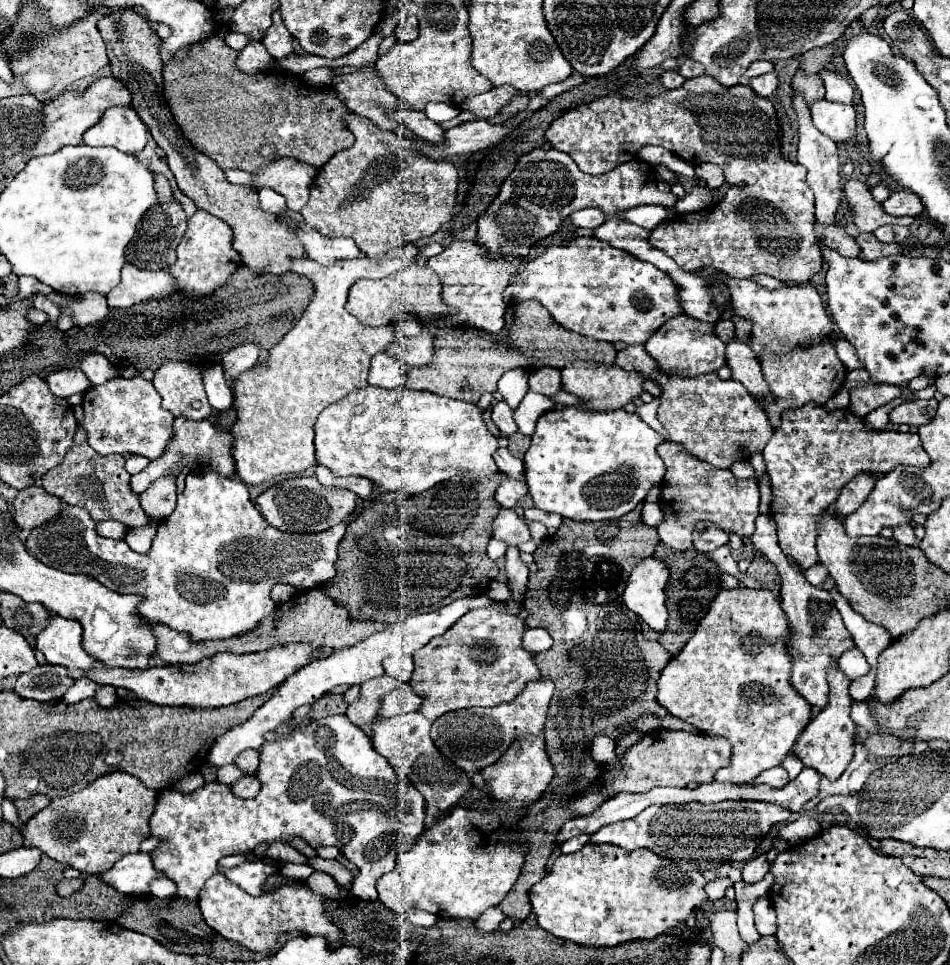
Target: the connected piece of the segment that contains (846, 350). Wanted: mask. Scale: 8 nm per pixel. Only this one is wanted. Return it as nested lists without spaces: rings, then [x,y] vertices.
[[[838,339],[836,341],[836,351],[838,351],[838,357],[842,359],[842,363],[846,365],[848,371],[854,371],[854,369],[862,367],[862,361],[856,357],[854,347],[846,339]]]

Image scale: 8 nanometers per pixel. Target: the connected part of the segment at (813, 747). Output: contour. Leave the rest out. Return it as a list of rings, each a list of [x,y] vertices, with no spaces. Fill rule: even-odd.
[[[832,663],[828,669],[828,687],[830,687],[830,695],[826,709],[822,709],[804,729],[804,733],[794,745],[794,753],[798,755],[798,759],[802,759],[806,767],[812,767],[830,781],[836,781],[854,757],[854,735],[858,725],[850,719],[850,705],[852,705],[852,697],[848,693],[850,679],[840,671],[836,663]]]

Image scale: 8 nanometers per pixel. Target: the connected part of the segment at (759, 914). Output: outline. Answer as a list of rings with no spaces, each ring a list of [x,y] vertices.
[[[758,899],[754,903],[754,915],[756,915],[756,929],[762,937],[776,933],[776,915],[770,899]]]

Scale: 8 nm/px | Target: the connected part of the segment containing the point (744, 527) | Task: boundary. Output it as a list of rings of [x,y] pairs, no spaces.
[[[666,441],[666,443],[658,445],[658,455],[666,463],[666,475],[664,475],[664,481],[662,481],[662,491],[660,491],[660,501],[658,501],[662,511],[664,511],[664,519],[656,527],[656,531],[658,531],[660,541],[666,547],[672,547],[676,551],[686,551],[692,543],[692,531],[694,531],[696,523],[700,523],[700,521],[712,521],[722,531],[736,533],[742,539],[746,539],[754,533],[754,521],[758,517],[758,501],[760,501],[758,483],[756,483],[754,477],[752,479],[736,479],[732,475],[732,471],[716,469],[706,461],[698,461],[684,447],[680,447],[678,443],[672,443],[672,441]]]

